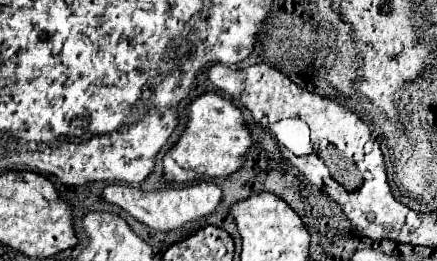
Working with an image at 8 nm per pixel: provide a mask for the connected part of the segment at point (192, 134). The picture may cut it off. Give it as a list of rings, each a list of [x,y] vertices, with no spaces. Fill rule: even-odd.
[[[202,93],[186,107],[186,129],[178,141],[166,151],[164,179],[174,183],[196,181],[200,177],[226,177],[240,169],[242,157],[252,145],[250,129],[242,125],[242,113],[232,103],[218,93]]]

